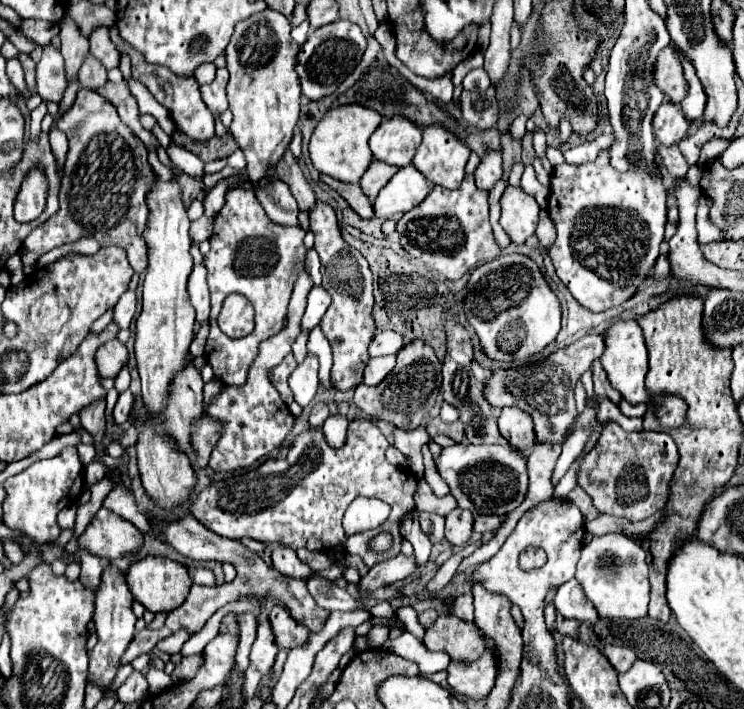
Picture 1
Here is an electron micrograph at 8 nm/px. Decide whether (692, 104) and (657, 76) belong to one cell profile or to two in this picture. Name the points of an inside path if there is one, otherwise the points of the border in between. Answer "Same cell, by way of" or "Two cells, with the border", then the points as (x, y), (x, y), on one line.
Two cells, with the border (670, 45), (679, 56), (684, 78), (688, 83), (686, 97), (681, 101), (680, 105)

